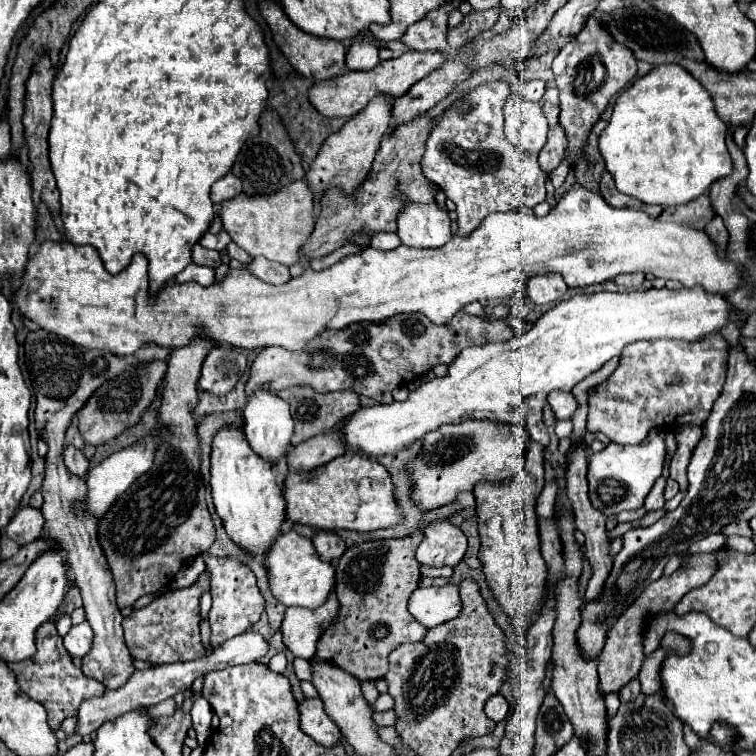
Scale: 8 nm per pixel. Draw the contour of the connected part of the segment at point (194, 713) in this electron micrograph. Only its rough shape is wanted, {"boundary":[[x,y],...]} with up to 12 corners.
{"boundary":[[202,694],[190,715],[196,741],[204,747],[211,736],[214,713]]}

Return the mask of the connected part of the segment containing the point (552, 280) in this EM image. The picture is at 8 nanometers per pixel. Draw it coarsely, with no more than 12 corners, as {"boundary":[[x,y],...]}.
{"boundary":[[558,273],[532,277],[528,299],[558,303],[568,285]]}

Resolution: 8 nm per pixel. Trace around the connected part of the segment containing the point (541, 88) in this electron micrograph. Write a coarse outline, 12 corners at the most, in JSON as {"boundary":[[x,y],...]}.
{"boundary":[[540,79],[524,81],[520,91],[528,101],[540,101],[546,83]]}

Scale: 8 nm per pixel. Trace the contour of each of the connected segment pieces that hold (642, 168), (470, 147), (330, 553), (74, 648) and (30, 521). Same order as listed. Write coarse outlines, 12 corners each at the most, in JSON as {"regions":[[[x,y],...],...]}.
{"regions":[[[660,65],[598,151],[620,193],[668,207],[732,173],[710,93]],[[480,83],[436,117],[422,173],[458,233],[536,207],[548,175],[504,135],[510,85]],[[318,531],[312,543],[326,563],[340,559],[346,543],[336,533]],[[88,621],[72,625],[64,647],[72,657],[84,657],[92,647]],[[20,507],[4,535],[26,545],[40,539],[44,515]]]}

